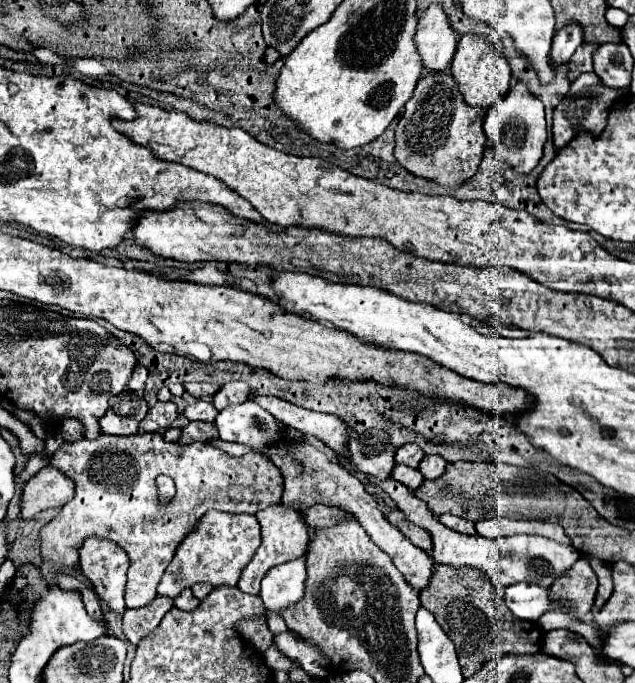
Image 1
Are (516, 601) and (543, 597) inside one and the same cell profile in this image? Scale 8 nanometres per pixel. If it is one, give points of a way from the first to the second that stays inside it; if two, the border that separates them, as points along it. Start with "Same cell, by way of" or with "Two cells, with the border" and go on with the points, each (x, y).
Same cell, by way of (530, 592)

